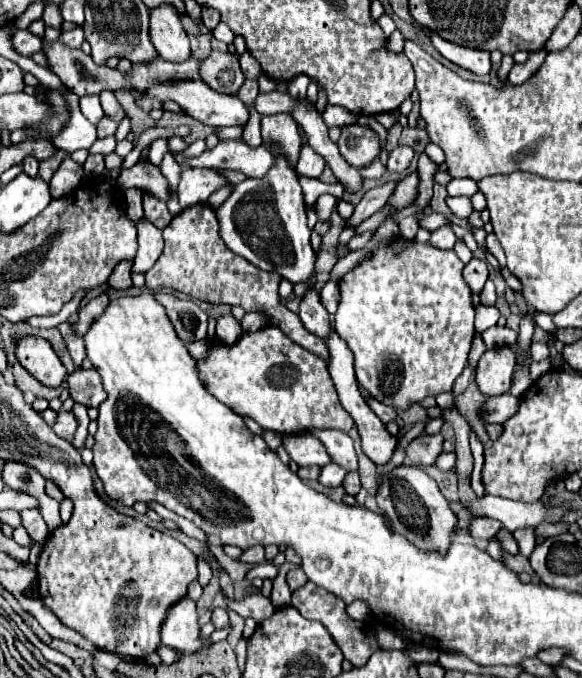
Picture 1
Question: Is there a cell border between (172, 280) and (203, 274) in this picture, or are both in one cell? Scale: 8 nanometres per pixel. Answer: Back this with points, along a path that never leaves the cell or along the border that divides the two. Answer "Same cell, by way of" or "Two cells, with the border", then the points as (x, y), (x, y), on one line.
Same cell, by way of (187, 281)

